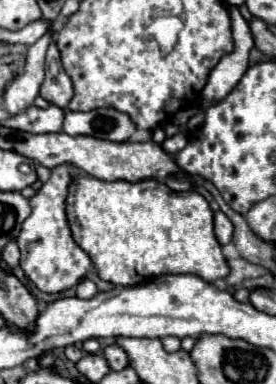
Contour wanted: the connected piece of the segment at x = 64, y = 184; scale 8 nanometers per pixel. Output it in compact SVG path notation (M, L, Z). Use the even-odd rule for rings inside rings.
M57 166L51 170L53 176L43 188L29 200L33 212L23 222L23 230L17 238L21 250L21 268L25 276L45 294L57 294L77 286L89 270L93 270L93 260L89 254L73 240L69 220L67 220L67 190L75 180L73 166Z

